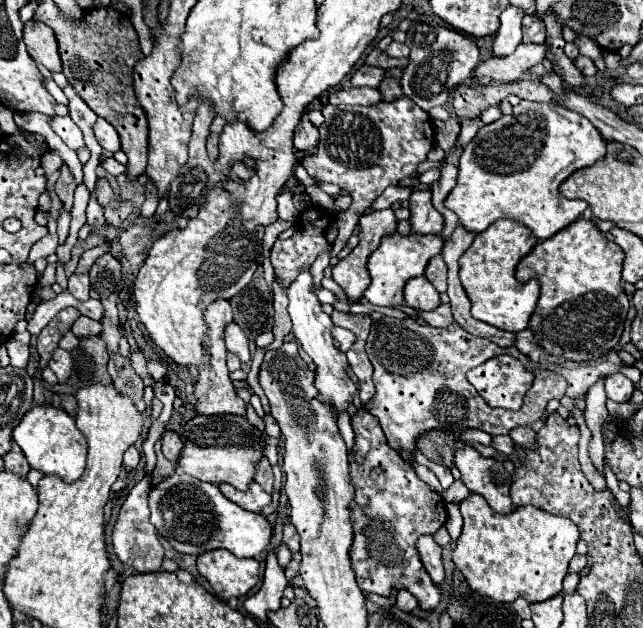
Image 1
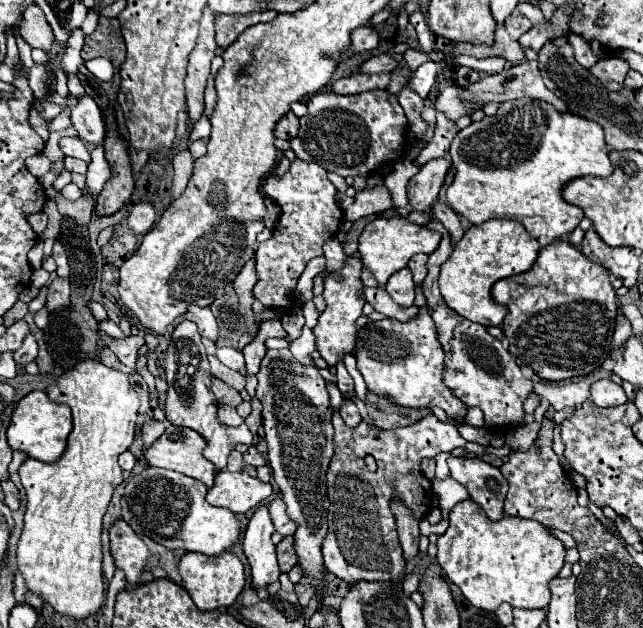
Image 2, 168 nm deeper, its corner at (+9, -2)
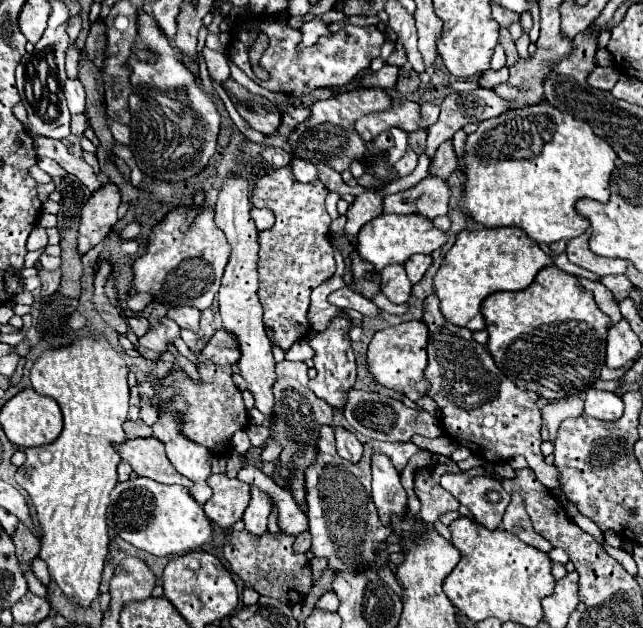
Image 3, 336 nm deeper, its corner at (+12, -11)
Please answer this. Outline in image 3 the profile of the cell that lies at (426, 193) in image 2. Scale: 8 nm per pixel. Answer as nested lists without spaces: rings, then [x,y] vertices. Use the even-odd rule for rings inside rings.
[[[446,140],[444,144],[440,144],[440,148],[436,150],[436,158],[432,162],[432,172],[436,172],[436,176],[448,178],[458,166],[458,156],[450,144],[450,140]]]

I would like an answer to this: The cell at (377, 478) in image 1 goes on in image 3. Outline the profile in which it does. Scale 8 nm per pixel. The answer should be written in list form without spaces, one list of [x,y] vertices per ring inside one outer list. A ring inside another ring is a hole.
[[[330,426],[320,428],[318,456],[316,464],[304,472],[306,480],[306,514],[308,514],[308,532],[312,536],[314,556],[326,556],[328,566],[334,572],[352,570],[360,572],[366,566],[374,566],[376,546],[388,538],[388,526],[378,518],[378,512],[370,494],[370,456],[382,452],[390,456],[392,464],[402,470],[410,456],[420,448],[412,442],[366,442],[364,456],[358,464],[352,464],[336,454],[334,448],[334,430]]]

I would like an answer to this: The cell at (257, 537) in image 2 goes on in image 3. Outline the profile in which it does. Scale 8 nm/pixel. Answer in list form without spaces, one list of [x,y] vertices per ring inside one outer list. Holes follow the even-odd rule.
[[[252,486],[250,488],[250,504],[244,512],[244,522],[246,522],[246,530],[260,536],[268,530],[268,514],[270,514],[270,494],[262,492],[260,488]]]

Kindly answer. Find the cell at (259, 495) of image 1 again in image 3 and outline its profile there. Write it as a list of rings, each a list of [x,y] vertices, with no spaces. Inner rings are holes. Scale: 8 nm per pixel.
[[[212,474],[208,478],[208,486],[214,494],[204,504],[204,514],[212,524],[224,530],[232,528],[232,524],[242,518],[250,502],[250,486],[238,478],[228,478],[226,474]]]

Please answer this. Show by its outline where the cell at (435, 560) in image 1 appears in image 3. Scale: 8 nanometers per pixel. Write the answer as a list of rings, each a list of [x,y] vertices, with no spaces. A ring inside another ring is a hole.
[[[372,454],[372,500],[386,526],[390,526],[392,514],[406,512],[408,496],[400,484],[400,474],[384,454]]]

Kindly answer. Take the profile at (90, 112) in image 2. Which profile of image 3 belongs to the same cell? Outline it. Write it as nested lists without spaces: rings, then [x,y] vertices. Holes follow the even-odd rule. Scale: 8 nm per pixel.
[[[66,78],[62,90],[64,90],[64,96],[68,100],[68,108],[70,108],[72,114],[86,112],[86,94],[84,94],[84,88],[82,88],[80,80]]]

